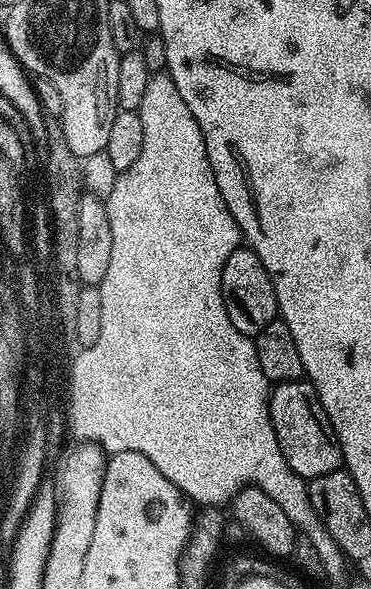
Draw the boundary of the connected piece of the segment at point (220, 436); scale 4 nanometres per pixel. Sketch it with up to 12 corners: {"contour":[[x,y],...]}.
{"contour":[[169,73],[104,200],[70,427],[332,537],[228,321],[243,242]]}

